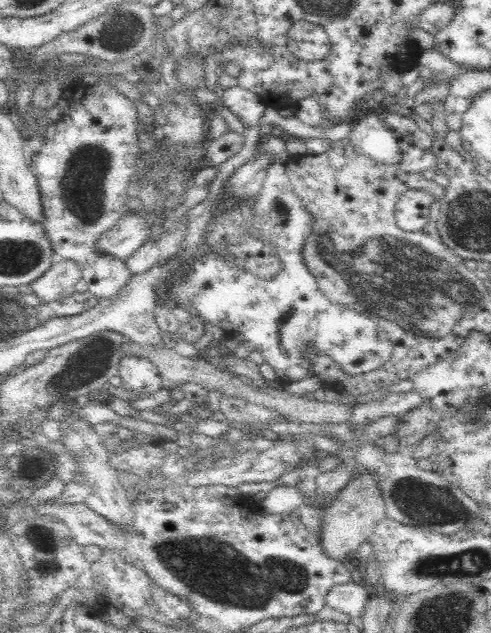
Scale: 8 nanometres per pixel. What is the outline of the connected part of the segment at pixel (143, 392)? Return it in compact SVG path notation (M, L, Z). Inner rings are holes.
M138 353L122 358L117 377L121 380L121 388L130 393L126 398L129 402L164 390L158 369Z

